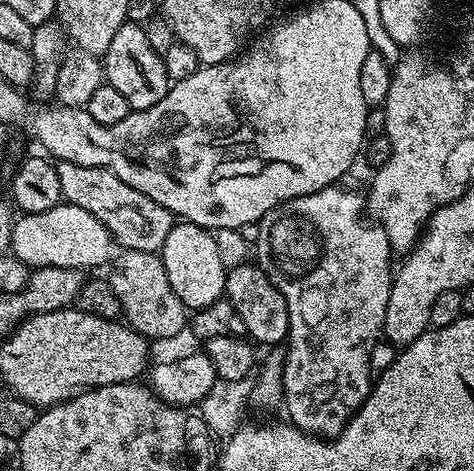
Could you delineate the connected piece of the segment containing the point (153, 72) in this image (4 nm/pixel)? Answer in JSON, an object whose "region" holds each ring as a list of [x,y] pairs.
{"region":[[[134,20],[125,22],[120,32],[112,36],[112,44],[108,44],[100,59],[105,85],[117,88],[124,100],[128,100],[131,111],[147,110],[152,108],[152,104],[160,104],[160,100],[164,100],[171,88],[172,81],[165,70],[163,57],[157,55],[155,49],[148,44],[148,36],[143,27],[137,26]]]}

